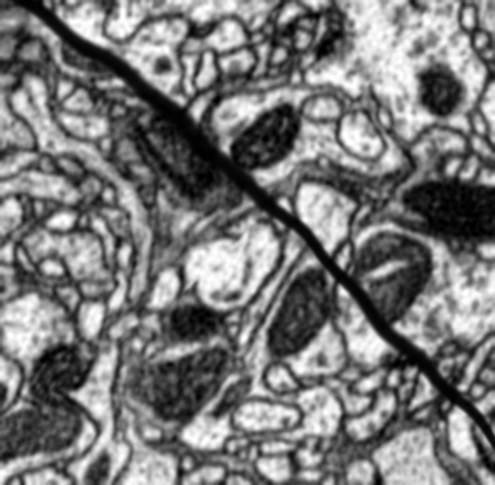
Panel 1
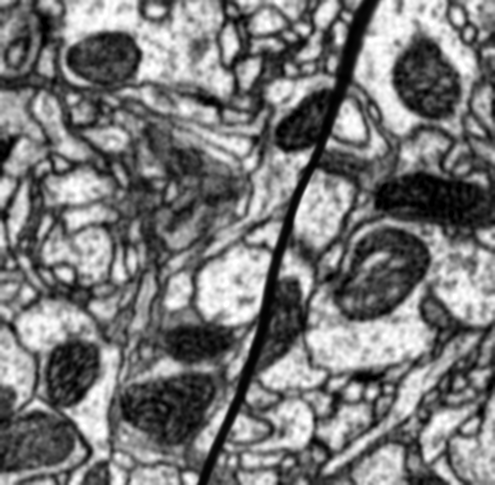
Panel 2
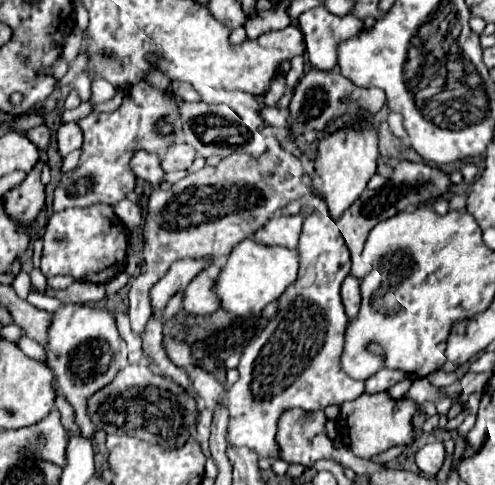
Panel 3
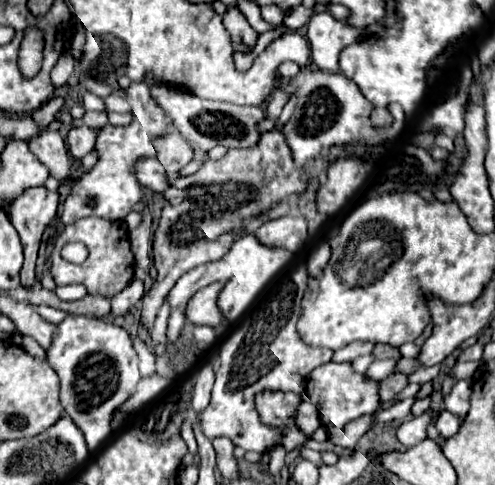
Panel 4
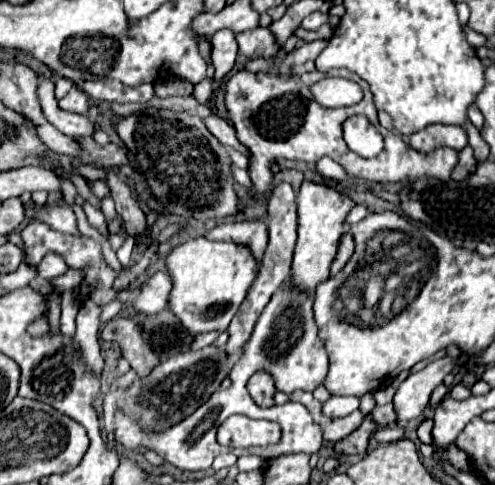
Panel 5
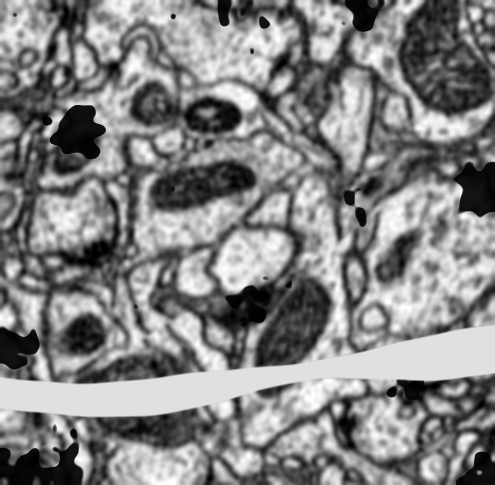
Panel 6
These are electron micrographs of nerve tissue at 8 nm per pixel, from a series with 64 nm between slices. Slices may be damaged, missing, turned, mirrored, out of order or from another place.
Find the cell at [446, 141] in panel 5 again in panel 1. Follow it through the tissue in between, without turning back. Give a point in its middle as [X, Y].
[424, 197]

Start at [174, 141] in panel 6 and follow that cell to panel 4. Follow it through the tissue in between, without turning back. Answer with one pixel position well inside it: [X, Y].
[173, 154]

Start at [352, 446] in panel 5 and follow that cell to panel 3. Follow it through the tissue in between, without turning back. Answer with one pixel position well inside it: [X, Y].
[373, 424]

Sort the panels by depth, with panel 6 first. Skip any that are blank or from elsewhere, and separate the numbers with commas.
6, 3, 4, 2, 1, 5

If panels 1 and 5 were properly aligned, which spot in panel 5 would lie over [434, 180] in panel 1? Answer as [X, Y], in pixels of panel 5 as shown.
[436, 178]

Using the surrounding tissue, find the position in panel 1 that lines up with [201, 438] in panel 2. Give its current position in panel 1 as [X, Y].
[202, 418]

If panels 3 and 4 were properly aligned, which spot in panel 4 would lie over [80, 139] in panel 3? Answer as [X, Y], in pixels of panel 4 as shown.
[91, 150]

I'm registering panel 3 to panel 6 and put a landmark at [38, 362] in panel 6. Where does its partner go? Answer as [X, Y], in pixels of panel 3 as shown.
[53, 378]

